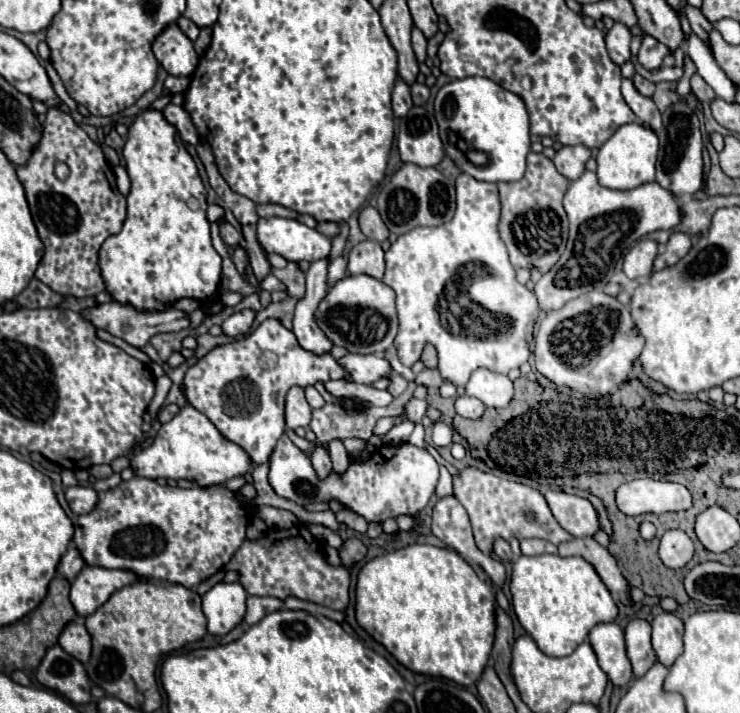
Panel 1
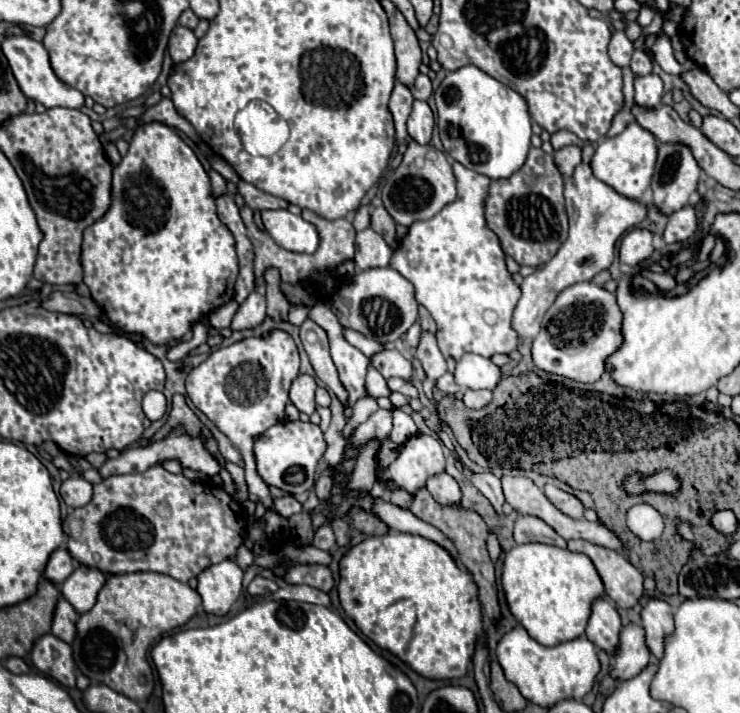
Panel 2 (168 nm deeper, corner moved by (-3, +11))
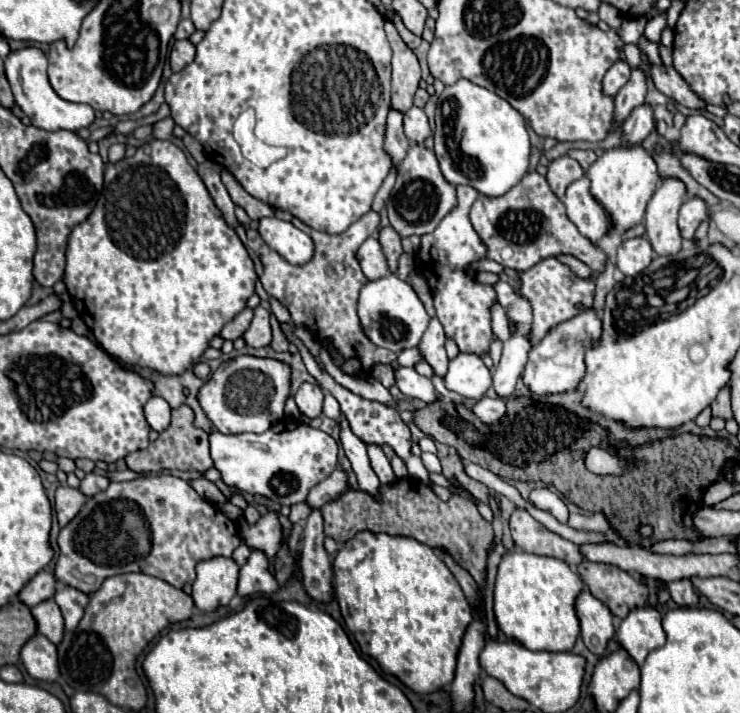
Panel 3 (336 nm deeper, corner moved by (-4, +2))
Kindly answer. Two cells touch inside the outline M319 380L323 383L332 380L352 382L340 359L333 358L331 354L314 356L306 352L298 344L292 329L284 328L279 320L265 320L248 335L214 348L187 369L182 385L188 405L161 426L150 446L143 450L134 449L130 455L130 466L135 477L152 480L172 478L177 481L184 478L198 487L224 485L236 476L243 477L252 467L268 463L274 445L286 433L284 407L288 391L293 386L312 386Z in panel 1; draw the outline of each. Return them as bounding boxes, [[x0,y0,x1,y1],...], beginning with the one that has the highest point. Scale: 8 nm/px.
[[182,319,352,467],[130,405,254,487]]

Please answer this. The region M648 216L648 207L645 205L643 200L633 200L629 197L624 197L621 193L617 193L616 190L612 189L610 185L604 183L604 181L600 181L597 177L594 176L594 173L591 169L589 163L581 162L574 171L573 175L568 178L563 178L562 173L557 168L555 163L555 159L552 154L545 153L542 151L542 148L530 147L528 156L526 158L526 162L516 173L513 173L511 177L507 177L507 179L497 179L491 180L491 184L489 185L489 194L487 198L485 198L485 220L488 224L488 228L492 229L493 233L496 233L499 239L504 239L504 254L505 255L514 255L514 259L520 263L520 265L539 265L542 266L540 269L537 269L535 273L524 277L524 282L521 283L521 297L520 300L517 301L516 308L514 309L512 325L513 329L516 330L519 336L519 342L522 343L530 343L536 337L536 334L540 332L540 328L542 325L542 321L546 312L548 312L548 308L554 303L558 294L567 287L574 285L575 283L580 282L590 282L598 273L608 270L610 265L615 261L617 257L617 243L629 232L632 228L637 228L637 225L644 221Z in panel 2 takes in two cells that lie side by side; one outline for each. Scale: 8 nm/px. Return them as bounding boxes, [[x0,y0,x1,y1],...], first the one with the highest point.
[[485,146,569,266],[512,162,648,344]]

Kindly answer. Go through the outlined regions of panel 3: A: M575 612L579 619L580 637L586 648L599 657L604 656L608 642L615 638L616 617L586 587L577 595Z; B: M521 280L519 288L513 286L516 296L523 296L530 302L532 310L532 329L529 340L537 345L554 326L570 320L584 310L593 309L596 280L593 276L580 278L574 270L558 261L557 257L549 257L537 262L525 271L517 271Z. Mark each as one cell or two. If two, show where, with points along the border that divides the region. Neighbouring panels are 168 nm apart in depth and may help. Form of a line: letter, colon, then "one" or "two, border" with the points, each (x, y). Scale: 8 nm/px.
A: one
B: one

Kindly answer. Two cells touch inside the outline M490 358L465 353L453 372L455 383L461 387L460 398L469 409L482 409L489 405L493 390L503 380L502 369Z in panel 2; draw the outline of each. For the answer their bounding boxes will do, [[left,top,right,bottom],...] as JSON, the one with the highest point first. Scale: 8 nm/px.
[[453,353,503,391],[460,389,493,409]]

